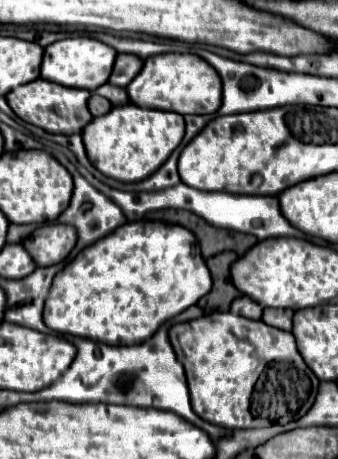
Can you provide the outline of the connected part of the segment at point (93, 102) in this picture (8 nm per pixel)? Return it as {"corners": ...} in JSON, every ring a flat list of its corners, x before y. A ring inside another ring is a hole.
{"corners":[[92,94,90,100,88,100,88,108,90,108,92,116,102,116,102,114,106,114,112,108,112,104,106,98,102,98,98,94]]}

